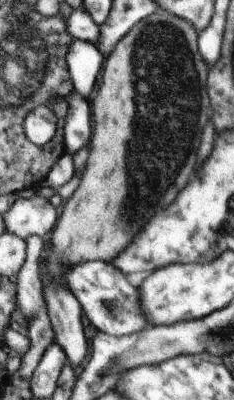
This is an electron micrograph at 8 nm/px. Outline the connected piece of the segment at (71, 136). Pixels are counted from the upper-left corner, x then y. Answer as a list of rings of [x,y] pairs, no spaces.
[[[73,90],[64,97],[64,100],[68,106],[62,139],[65,152],[73,155],[84,145],[89,145],[93,128],[92,110],[90,101]]]

